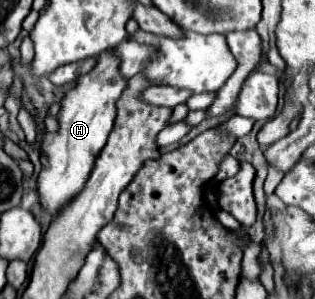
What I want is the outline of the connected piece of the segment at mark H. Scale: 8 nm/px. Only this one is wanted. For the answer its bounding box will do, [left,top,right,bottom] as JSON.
[37,49,127,217]

